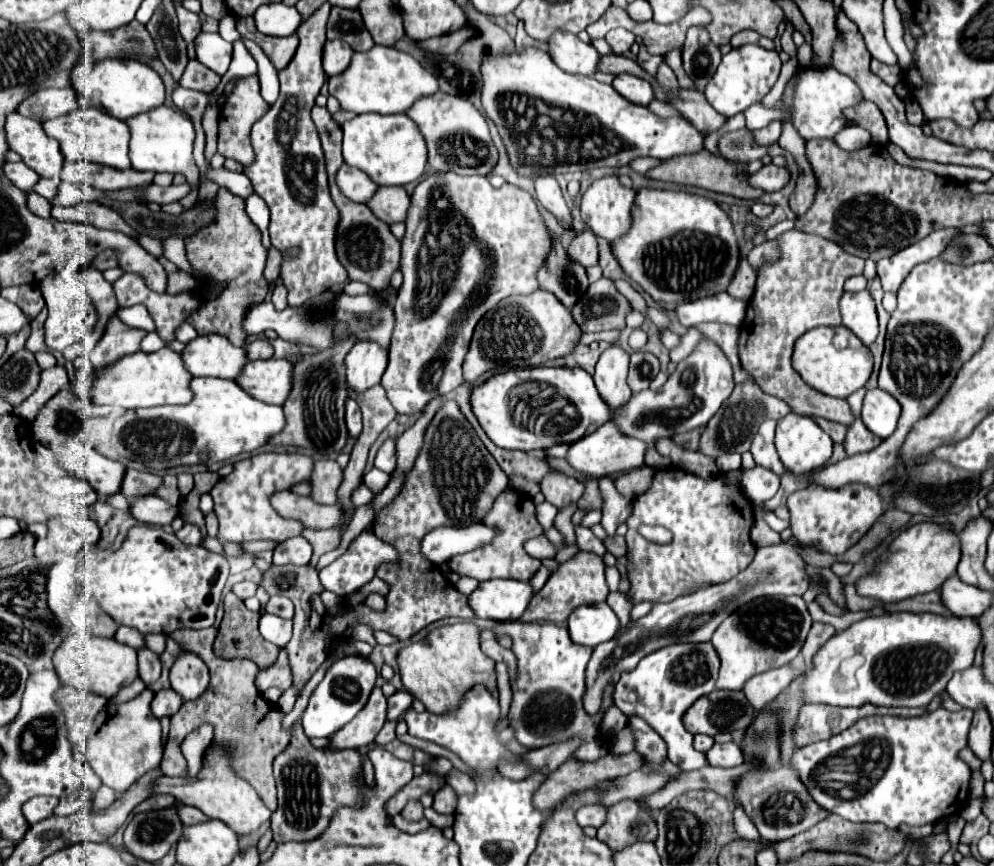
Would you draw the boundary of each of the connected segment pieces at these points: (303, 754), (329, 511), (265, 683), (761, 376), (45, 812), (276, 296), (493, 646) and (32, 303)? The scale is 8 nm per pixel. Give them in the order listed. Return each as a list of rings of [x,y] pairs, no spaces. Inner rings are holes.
[[[298,718],[292,726],[292,738],[284,752],[274,760],[274,778],[278,788],[278,808],[272,812],[272,830],[276,842],[290,840],[312,840],[318,838],[326,828],[336,808],[356,806],[362,798],[360,786],[352,780],[352,774],[362,768],[358,750],[324,752],[308,742]]]
[[[290,490],[272,496],[272,506],[284,516],[304,522],[306,528],[336,528],[344,522],[344,510],[336,506],[324,506],[312,498],[298,496]]]
[[[282,650],[274,662],[274,666],[270,668],[264,668],[262,670],[262,676],[260,676],[260,670],[258,670],[258,676],[256,676],[256,686],[260,692],[276,686],[280,688],[282,692],[286,692],[290,686],[292,686],[292,674],[290,674],[290,668],[288,668],[288,658],[286,658],[286,650]]]
[[[790,230],[778,238],[782,258],[774,264],[766,264],[756,280],[756,294],[748,304],[748,314],[740,326],[738,352],[742,356],[742,366],[756,378],[756,384],[770,396],[784,400],[796,414],[802,416],[822,416],[826,420],[840,422],[844,426],[852,424],[854,416],[846,400],[830,398],[810,388],[800,374],[792,368],[794,342],[806,330],[820,324],[838,326],[840,308],[838,302],[844,294],[846,278],[858,276],[864,270],[864,260],[850,256],[840,250],[838,244],[820,238],[816,234],[804,234]]]
[[[36,796],[36,798],[30,798],[28,802],[24,802],[22,814],[24,814],[28,824],[36,824],[36,822],[40,822],[44,818],[50,818],[54,814],[56,804],[58,804],[58,798]]]
[[[276,284],[276,286],[274,286],[272,302],[274,302],[276,310],[284,310],[284,308],[288,306],[288,302],[286,302],[286,288],[284,288],[284,284]]]
[[[482,630],[482,650],[496,662],[506,662],[510,668],[510,678],[516,676],[516,658],[512,650],[502,648],[492,630]]]
[[[10,286],[2,290],[2,296],[10,302],[14,302],[16,306],[20,306],[20,310],[24,310],[24,314],[32,318],[38,316],[38,312],[44,308],[44,298],[40,294],[38,286]]]

